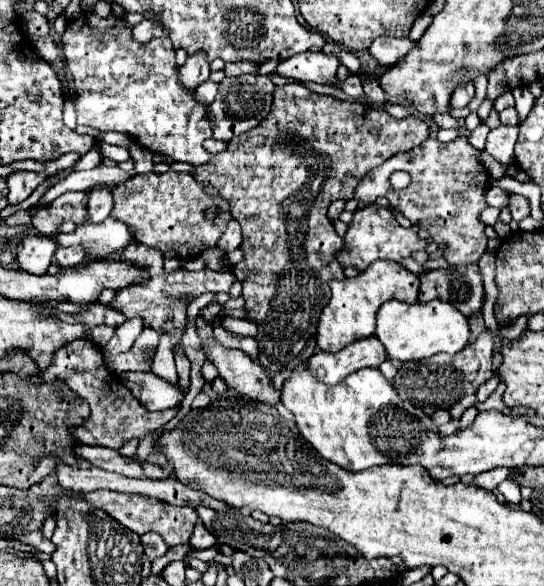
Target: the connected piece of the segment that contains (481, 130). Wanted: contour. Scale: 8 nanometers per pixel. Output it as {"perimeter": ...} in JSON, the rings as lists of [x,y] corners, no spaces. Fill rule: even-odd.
{"perimeter":[[[480,124],[474,132],[470,132],[468,136],[468,142],[476,148],[476,150],[484,150],[484,144],[486,144],[486,136],[488,136],[490,128],[486,124]]]}

